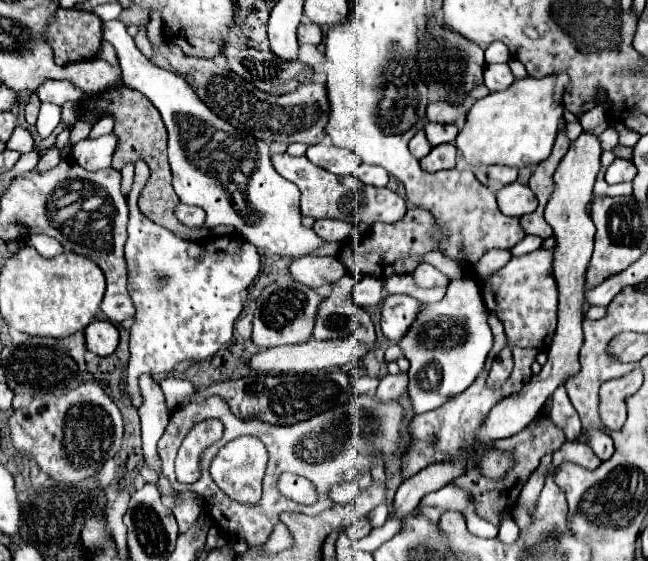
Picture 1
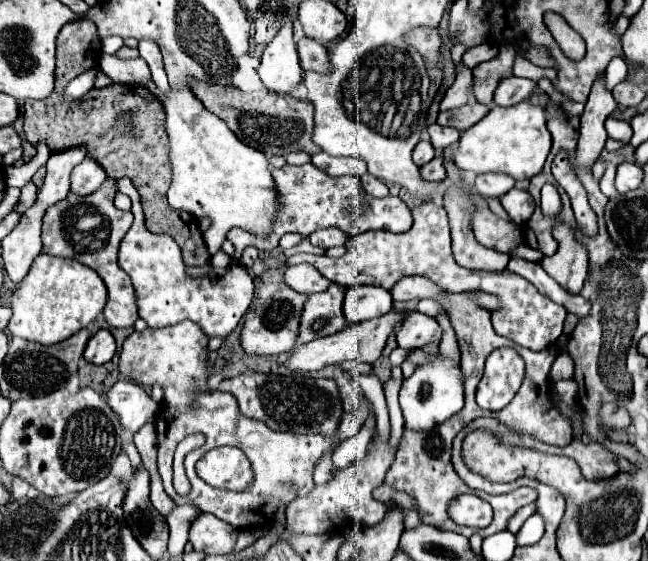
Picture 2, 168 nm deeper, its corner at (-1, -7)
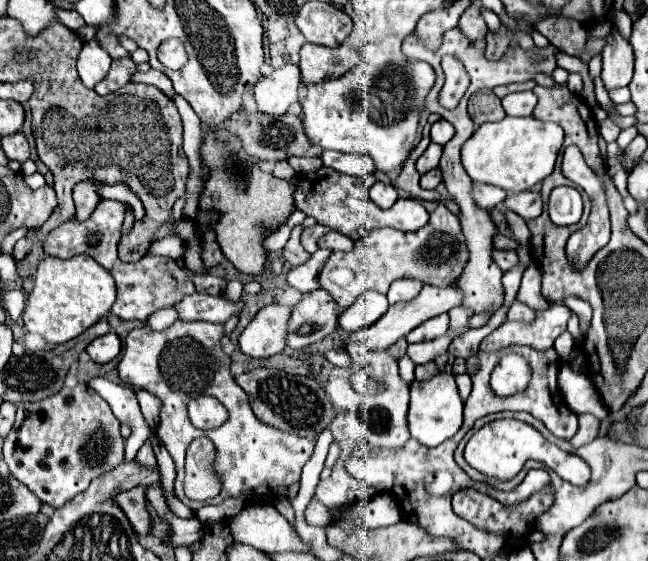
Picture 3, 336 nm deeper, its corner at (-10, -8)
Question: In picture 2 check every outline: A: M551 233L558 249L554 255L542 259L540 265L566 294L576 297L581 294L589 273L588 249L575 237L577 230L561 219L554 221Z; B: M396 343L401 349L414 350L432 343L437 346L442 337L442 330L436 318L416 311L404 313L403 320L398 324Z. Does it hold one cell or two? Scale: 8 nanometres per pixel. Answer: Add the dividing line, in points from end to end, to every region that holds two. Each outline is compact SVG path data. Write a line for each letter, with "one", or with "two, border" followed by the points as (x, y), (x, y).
A: one
B: one

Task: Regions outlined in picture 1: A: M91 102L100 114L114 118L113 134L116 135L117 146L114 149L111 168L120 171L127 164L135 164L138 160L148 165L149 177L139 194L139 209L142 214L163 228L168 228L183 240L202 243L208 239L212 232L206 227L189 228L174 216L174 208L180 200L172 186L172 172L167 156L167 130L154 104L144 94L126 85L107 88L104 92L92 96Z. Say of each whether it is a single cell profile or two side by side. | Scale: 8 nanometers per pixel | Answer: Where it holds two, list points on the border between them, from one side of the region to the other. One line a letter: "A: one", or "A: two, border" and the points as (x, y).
A: one

